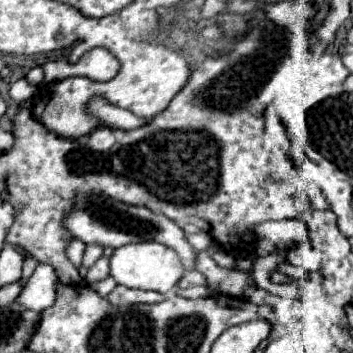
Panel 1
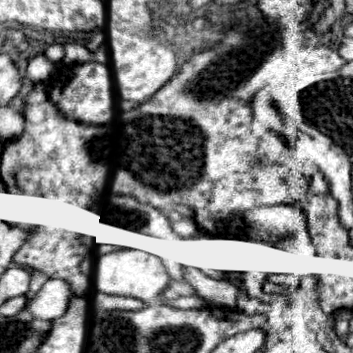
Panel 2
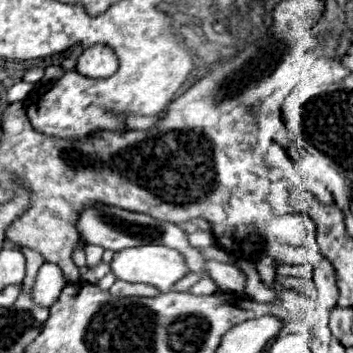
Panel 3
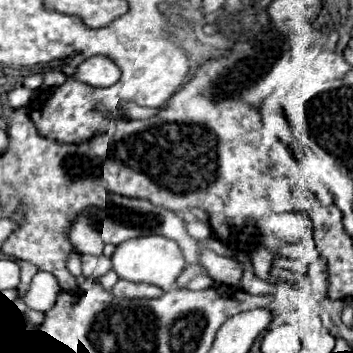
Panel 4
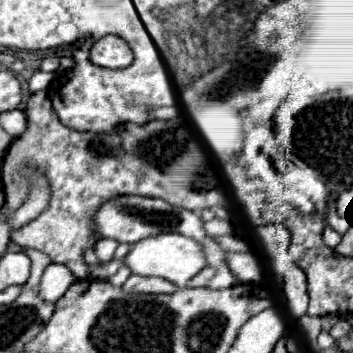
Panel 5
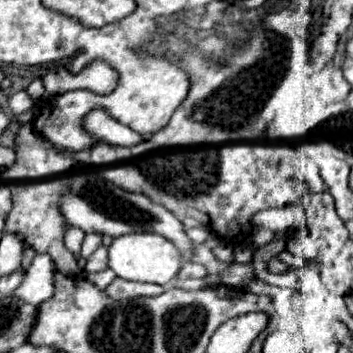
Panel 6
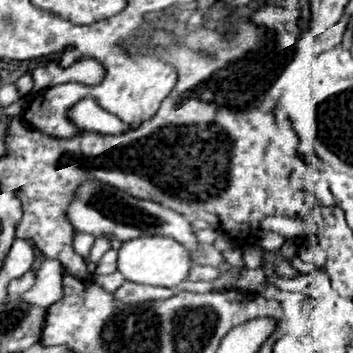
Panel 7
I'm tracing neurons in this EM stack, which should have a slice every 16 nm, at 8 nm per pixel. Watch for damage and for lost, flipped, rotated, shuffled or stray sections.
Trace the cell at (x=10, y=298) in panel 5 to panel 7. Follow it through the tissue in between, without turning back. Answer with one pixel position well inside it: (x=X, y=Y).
(x=17, y=288)

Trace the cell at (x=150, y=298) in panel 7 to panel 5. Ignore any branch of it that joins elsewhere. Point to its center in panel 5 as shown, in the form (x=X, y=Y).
(x=134, y=285)

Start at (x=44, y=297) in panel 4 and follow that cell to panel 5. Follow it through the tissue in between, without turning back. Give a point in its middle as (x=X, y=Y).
(x=56, y=281)

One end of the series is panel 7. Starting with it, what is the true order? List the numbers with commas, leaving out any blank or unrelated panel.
7, 6, 1, 2, 4, 3, 5

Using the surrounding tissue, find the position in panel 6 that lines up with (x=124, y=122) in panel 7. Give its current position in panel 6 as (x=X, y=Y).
(x=134, y=134)

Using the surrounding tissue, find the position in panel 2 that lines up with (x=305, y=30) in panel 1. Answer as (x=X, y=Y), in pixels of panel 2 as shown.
(x=299, y=23)

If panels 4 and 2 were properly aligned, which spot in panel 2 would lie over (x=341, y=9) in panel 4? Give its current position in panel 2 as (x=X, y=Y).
(x=336, y=9)

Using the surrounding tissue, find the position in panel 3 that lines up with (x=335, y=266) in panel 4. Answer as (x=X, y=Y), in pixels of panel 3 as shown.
(x=340, y=271)

